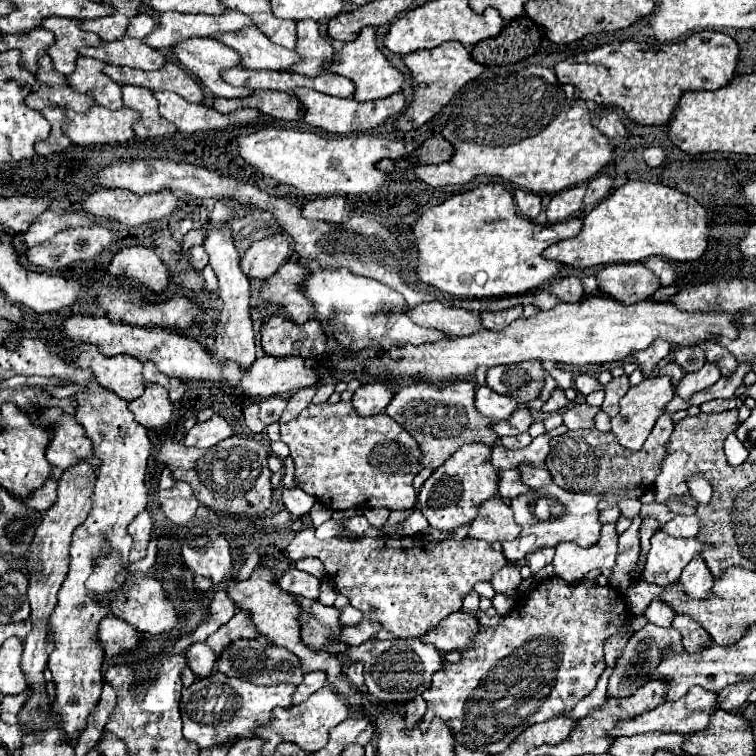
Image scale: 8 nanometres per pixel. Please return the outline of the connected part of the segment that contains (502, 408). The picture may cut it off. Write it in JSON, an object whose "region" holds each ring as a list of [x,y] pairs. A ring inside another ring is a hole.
{"region":[[[478,387],[476,391],[476,409],[490,419],[506,419],[518,403],[510,395],[498,395],[490,387]]]}

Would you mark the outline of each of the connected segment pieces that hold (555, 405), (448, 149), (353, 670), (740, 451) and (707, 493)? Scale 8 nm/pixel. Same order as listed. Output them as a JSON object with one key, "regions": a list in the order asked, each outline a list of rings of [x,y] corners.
{"regions":[[[[558,387],[558,389],[554,389],[552,391],[552,395],[550,395],[550,399],[544,403],[544,407],[542,407],[542,411],[544,413],[554,413],[554,411],[562,411],[564,407],[568,407],[568,399],[566,399],[566,395],[564,395],[564,391]]],[[[434,135],[426,139],[416,153],[412,153],[412,161],[418,165],[428,165],[428,163],[444,163],[454,155],[454,145],[448,143],[442,135]]],[[[352,663],[346,671],[346,679],[354,685],[354,687],[362,687],[364,685],[364,675],[362,675],[362,663]]],[[[732,431],[728,437],[726,437],[726,441],[724,441],[724,451],[726,451],[726,457],[728,457],[728,463],[730,465],[742,465],[744,461],[746,461],[746,457],[748,457],[748,449],[736,439],[736,433]]],[[[692,473],[692,477],[688,479],[686,485],[688,485],[690,495],[692,495],[700,505],[710,503],[708,499],[712,499],[712,485],[710,485],[710,481],[708,481],[704,475]]]]}

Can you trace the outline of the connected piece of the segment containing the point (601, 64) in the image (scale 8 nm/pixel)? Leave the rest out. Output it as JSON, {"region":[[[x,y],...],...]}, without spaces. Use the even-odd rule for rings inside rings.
{"region":[[[700,31],[678,43],[650,45],[622,41],[602,45],[588,53],[580,53],[560,61],[554,71],[560,83],[576,87],[576,97],[592,99],[600,107],[620,107],[640,125],[666,125],[686,91],[720,89],[732,83],[740,59],[738,43],[718,31]]]}

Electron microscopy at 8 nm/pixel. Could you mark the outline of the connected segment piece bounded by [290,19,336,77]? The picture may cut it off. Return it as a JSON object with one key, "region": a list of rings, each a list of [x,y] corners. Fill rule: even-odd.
{"region":[[[304,19],[298,21],[298,47],[296,51],[300,51],[300,55],[304,55],[304,63],[300,63],[300,67],[292,67],[290,71],[308,75],[308,77],[318,77],[322,73],[326,73],[328,63],[334,59],[336,49],[330,45],[330,41],[326,37],[320,35],[318,31],[318,23],[312,19]]]}

